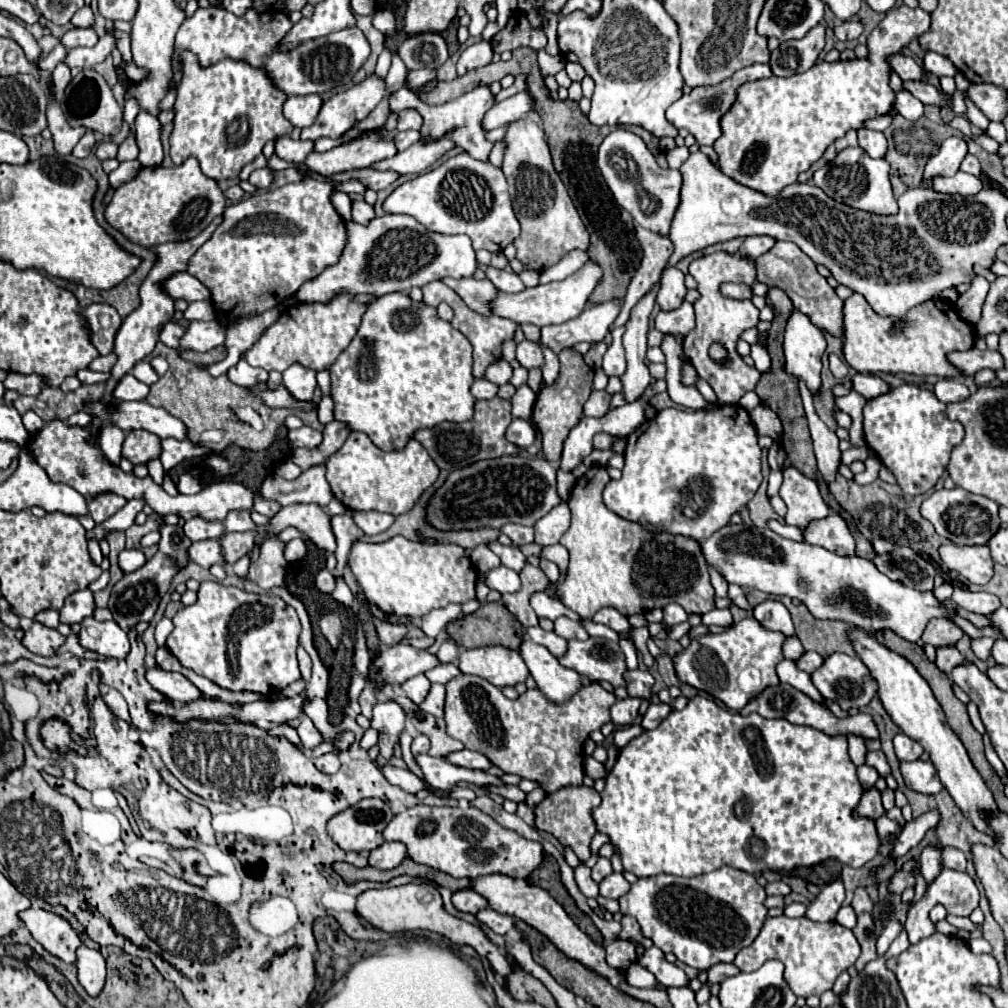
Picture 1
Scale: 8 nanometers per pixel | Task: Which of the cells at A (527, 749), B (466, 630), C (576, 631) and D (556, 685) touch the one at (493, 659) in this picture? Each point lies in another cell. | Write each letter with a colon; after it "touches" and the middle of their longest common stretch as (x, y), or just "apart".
A: touches (482, 679)
B: touches (490, 645)
C: apart
D: touches (523, 662)

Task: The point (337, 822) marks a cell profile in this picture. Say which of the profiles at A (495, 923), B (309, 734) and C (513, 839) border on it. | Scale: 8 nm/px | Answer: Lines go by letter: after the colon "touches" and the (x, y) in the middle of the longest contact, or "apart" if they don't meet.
A: apart
B: apart
C: touches (385, 827)

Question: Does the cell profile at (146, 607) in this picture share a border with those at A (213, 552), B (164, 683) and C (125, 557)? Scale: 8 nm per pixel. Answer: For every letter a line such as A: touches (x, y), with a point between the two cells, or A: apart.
A: touches (187, 553)
B: apart
C: touches (137, 569)

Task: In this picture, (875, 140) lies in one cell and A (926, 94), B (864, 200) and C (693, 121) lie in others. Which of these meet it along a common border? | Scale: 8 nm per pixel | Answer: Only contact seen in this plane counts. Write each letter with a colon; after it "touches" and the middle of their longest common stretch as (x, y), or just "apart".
A: apart
B: touches (869, 154)
C: apart

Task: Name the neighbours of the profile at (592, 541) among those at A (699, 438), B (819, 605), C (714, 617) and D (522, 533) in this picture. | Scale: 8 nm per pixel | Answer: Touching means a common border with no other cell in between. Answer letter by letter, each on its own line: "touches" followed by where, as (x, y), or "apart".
A: touches (640, 524)
B: touches (703, 555)
C: touches (708, 610)
D: apart

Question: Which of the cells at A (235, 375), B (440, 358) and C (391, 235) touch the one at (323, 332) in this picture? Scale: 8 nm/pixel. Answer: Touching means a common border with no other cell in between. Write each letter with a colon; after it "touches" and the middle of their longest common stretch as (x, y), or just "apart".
A: touches (254, 366)
B: touches (353, 335)
C: touches (334, 298)

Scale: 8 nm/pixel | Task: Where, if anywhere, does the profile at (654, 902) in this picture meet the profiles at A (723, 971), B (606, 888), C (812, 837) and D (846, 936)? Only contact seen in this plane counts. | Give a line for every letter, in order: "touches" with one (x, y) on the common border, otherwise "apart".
A: touches (718, 962)
B: touches (625, 893)
C: touches (699, 874)
D: touches (753, 940)

